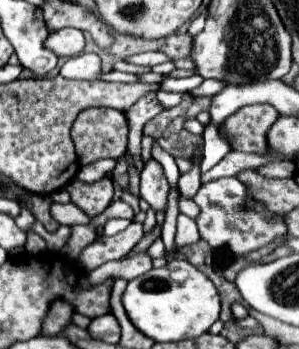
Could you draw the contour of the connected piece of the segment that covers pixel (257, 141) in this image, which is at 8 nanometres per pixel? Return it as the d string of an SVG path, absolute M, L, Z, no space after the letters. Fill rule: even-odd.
M251 104L251 106L243 106L241 110L237 110L235 114L231 114L229 118L225 118L217 128L221 134L225 134L231 142L231 148L233 148L233 142L235 140L241 140L241 144L255 144L253 148L259 148L259 150L245 150L245 152L255 152L255 154L265 154L267 152L267 146L265 146L265 132L269 130L269 126L279 118L281 114L271 106L271 104Z

